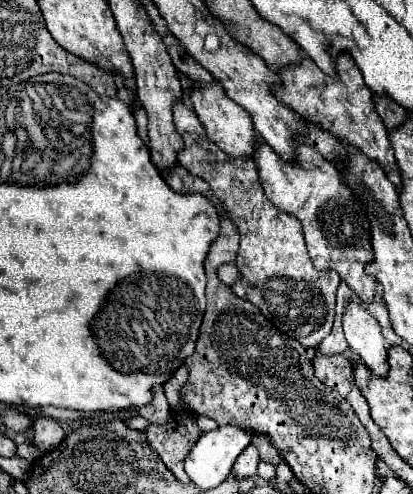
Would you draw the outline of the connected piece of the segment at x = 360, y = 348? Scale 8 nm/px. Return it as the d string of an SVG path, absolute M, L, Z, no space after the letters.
M348 302L344 308L342 326L348 346L360 356L360 362L364 362L376 376L386 376L388 344L380 332L380 324L368 308L358 302Z

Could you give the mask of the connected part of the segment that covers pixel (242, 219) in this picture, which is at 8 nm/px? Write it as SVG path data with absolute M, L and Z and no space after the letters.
M182 100L174 104L174 126L184 140L184 148L178 152L178 162L190 174L204 178L210 184L212 192L226 204L230 218L238 226L240 252L236 266L242 272L242 278L230 286L232 291L238 297L256 304L278 330L298 340L304 348L318 346L332 330L340 276L334 274L334 270L318 272L310 264L302 224L288 212L282 212L270 204L258 180L258 170L252 158L232 158L218 150L216 144L208 140L196 112L190 110Z

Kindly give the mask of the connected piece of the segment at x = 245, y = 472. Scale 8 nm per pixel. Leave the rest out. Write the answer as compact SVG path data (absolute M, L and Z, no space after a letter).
M250 444L250 446L246 446L246 448L244 448L242 456L238 456L238 462L234 464L232 474L236 474L238 478L250 478L250 476L256 476L258 462L260 462L258 448Z

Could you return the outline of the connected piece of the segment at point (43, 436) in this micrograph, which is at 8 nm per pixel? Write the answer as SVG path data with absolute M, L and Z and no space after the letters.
M38 416L32 424L32 432L34 432L34 446L40 452L54 450L64 438L62 426L54 418L48 418L48 416Z

